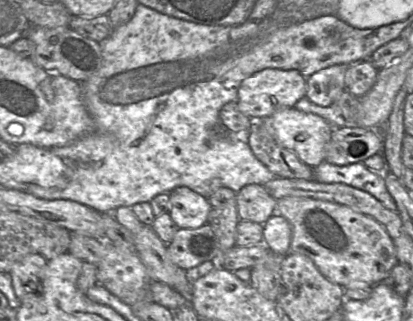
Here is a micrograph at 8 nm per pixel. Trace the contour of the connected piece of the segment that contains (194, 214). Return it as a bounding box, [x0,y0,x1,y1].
[168,186,213,228]

